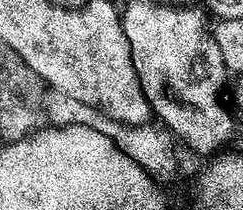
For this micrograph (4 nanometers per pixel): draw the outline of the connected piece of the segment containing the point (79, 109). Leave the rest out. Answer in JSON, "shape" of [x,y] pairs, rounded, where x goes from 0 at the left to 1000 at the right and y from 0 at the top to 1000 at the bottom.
{"shape":[[[222,443],[185,467],[185,543],[189,571],[210,600],[358,595],[412,624],[412,643],[444,643],[486,686],[494,719],[510,719],[510,738],[543,752],[568,790],[597,805],[638,852],[700,843],[733,805],[733,748],[716,733],[720,676],[679,610],[630,614],[630,590],[617,586],[498,595],[490,576],[444,567],[444,548],[428,548],[407,519],[362,510],[362,490],[329,490],[329,471],[280,471],[280,452],[259,443]]]}

